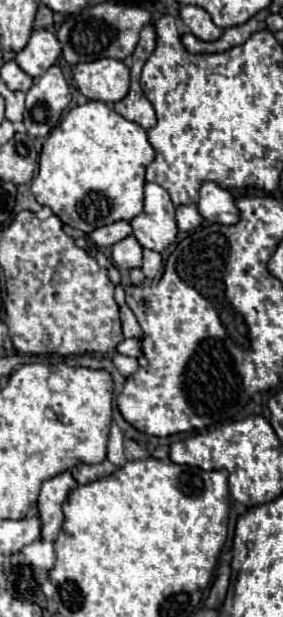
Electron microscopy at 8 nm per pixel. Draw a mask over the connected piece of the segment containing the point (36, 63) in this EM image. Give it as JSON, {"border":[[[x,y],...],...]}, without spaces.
{"border":[[[34,30],[26,48],[16,54],[16,64],[30,74],[32,78],[40,78],[60,56],[60,42],[48,30]]]}

